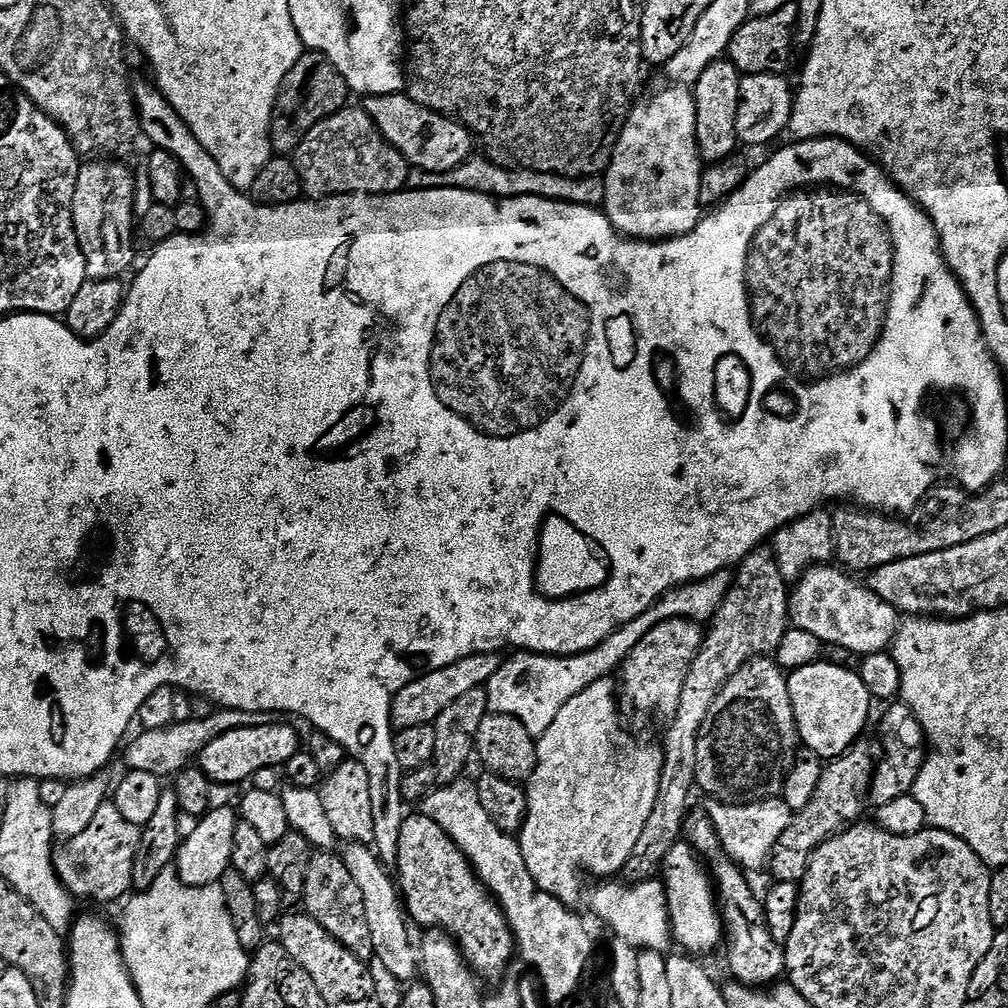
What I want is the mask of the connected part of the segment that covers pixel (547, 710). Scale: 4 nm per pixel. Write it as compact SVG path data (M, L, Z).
M717 574L708 576L705 580L697 580L695 584L672 588L638 618L610 633L597 648L578 656L540 656L536 652L517 651L512 654L516 656L501 663L500 669L487 682L489 709L498 716L513 716L518 722L522 722L522 726L526 726L533 738L539 738L558 716L558 710L570 698L574 698L574 694L584 690L592 681L615 673L623 665L624 659L632 653L634 646L642 642L642 638L653 626L664 620L711 620L728 593L730 580L726 577L727 575Z

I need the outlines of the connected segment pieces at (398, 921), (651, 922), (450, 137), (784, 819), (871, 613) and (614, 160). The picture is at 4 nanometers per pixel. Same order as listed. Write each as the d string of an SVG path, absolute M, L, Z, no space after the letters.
M349 843L342 852L344 865L363 897L363 912L368 928L369 947L373 957L382 962L400 983L406 984L418 972L418 956L410 942L408 927L393 879L382 868L383 863L368 844Z
M651 878L639 884L628 885L624 882L615 880L606 880L597 884L596 888L592 889L589 894L586 894L586 904L588 900L589 913L596 917L599 923L606 922L611 930L617 935L616 938L624 944L637 951L658 952L661 954L667 953L669 946L673 945L673 935L671 933L671 920L668 917L667 908L667 892L661 881Z
M406 94L369 96L363 110L376 123L376 129L408 159L413 169L421 172L449 172L464 164L473 155L474 137L463 124L418 106Z
M780 798L757 800L755 804L709 803L707 819L716 827L724 851L741 868L751 870L769 863L772 847L778 842L782 830L792 821L793 809Z
M813 566L795 581L796 589L792 588L787 597L791 627L806 630L806 634L814 634L821 644L844 646L860 658L872 652L885 651L896 637L896 609L875 596L861 581L859 584L851 580L856 578L840 572L835 572L832 566Z
M672 84L667 87L648 102L636 108L634 106L629 111L631 114L614 146L608 170L602 176L602 211L614 231L627 239L659 242L685 236L686 233L692 232L702 219L702 162L696 151L695 95L683 85Z

